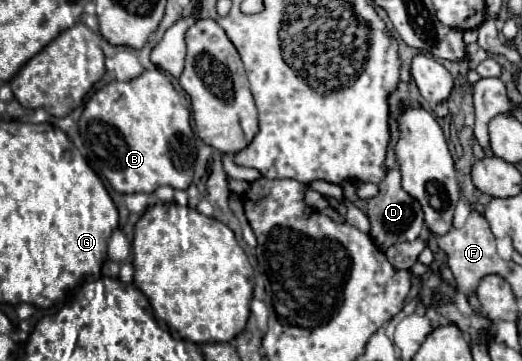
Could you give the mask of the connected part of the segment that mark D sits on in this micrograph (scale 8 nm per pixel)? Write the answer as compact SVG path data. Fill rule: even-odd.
M389 170L377 186L379 186L379 194L367 202L367 218L371 222L369 234L371 234L373 242L377 244L377 248L381 248L381 252L385 252L393 244L413 242L415 238L419 238L419 234L423 230L423 212L421 212L421 206L413 200L413 196L409 196L401 188L399 170Z

